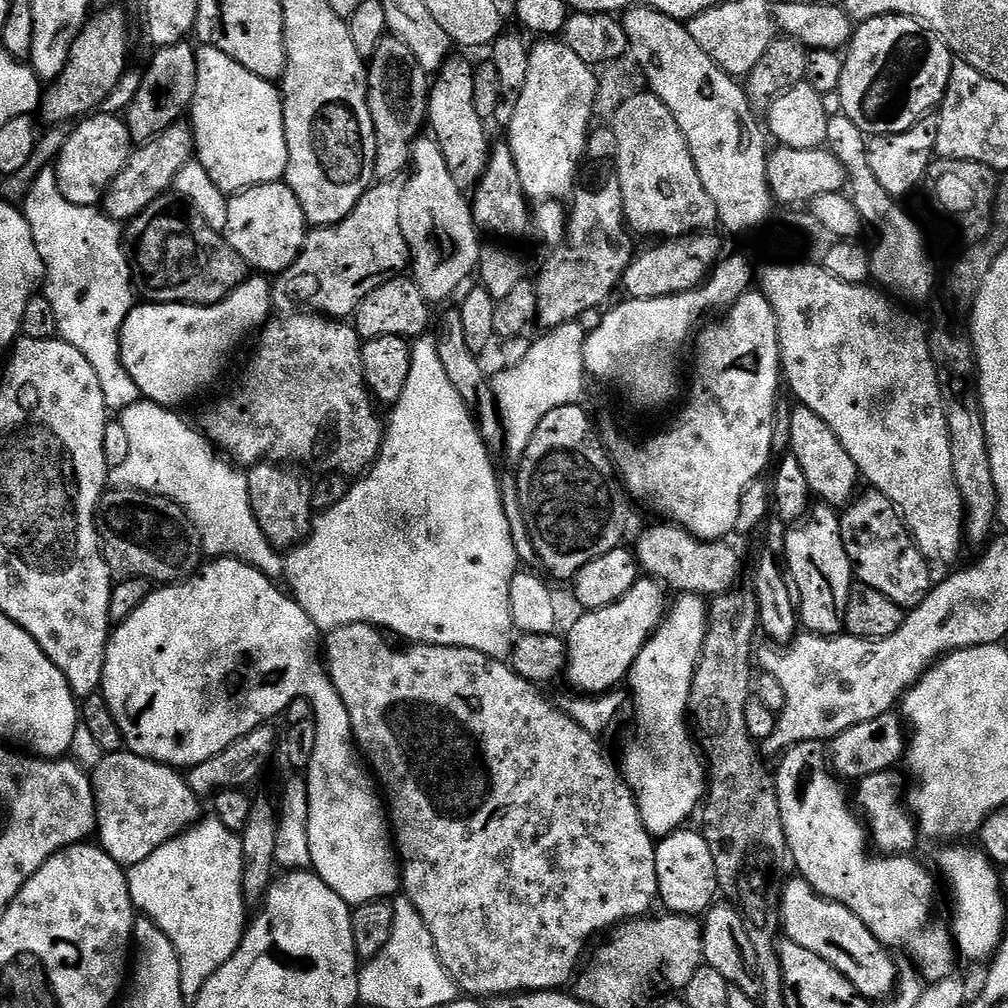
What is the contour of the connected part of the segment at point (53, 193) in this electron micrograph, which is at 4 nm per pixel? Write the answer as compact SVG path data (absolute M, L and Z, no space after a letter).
M52 166L42 169L33 178L32 185L28 188L28 197L22 203L22 211L26 222L30 222L34 246L38 246L38 254L44 263L42 294L53 307L59 339L74 346L74 350L81 352L86 362L94 366L94 374L98 374L98 386L102 386L102 398L106 398L109 410L121 410L132 403L140 402L142 397L138 386L134 386L134 378L126 374L120 361L120 331L124 319L132 313L138 300L130 283L130 260L126 255L121 225L99 207L87 208L74 202L66 202L66 198L62 198L62 190L58 190L56 170Z

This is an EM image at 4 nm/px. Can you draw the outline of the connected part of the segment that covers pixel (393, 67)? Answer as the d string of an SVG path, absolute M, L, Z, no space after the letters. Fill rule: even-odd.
M388 34L382 42L378 42L378 50L374 50L366 68L366 79L369 86L368 105L376 135L375 179L392 182L403 168L409 167L412 142L425 127L430 78L420 68L410 47L396 36Z

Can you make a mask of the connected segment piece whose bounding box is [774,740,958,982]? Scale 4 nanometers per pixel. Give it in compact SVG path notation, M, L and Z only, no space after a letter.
M811 740L810 742L802 742L801 744L793 744L779 757L776 772L774 768L774 787L776 790L776 797L778 798L778 810L782 814L782 830L786 834L786 842L788 843L788 856L790 860L796 863L799 879L805 880L819 896L824 896L828 900L838 902L842 906L846 906L846 910L850 910L858 918L862 918L862 922L866 926L866 930L870 930L870 934L874 934L874 938L878 938L878 942L883 944L889 950L901 948L906 955L912 959L911 967L925 981L937 982L940 980L949 979L953 975L952 972L956 968L956 960L958 961L958 949L956 941L949 929L944 928L938 921L932 920L932 884L924 877L924 872L920 869L920 864L911 855L906 856L881 856L873 854L870 851L870 833L861 817L854 811L853 805L850 803L850 796L844 793L845 785L830 771L829 765L826 763L826 748L819 740Z

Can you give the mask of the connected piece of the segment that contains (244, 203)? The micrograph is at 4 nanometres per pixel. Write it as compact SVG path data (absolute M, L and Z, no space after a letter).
M283 182L273 184L258 184L244 191L237 192L228 201L226 210L226 226L222 233L227 247L235 250L249 269L260 274L279 274L292 265L298 258L298 254L304 249L304 239L308 236L310 225L304 219L304 211L287 184Z

